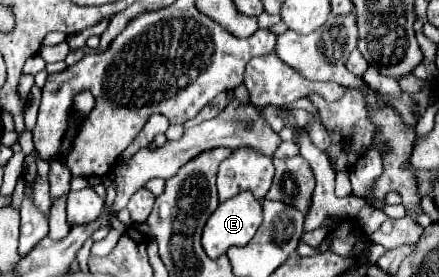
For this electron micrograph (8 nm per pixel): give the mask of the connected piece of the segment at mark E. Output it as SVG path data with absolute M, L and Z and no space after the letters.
M245 191L245 193L239 193L231 199L219 203L219 209L215 209L215 213L207 219L205 229L203 229L203 249L205 249L205 253L211 259L215 259L215 257L223 255L233 245L243 247L245 243L249 243L253 239L261 221L263 221L263 207L261 207L261 201L257 201L253 197L253 193Z

